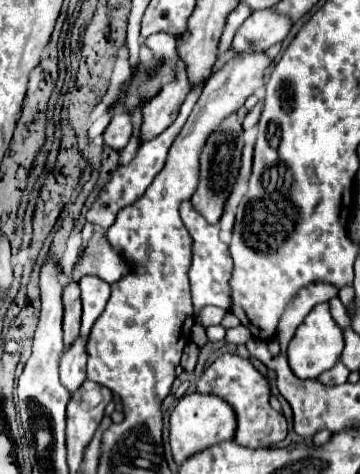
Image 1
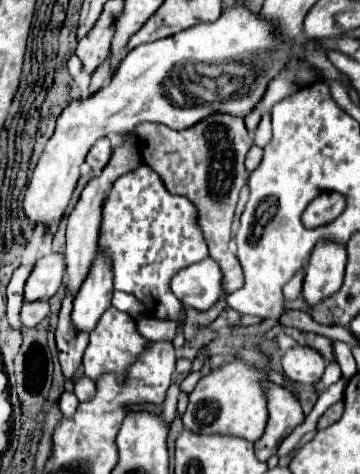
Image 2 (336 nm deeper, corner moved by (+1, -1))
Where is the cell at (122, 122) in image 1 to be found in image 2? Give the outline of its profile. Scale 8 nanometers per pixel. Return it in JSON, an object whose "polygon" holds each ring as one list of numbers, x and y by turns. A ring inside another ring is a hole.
{"polygon":[[100,139,98,143,92,145,92,149,88,151,86,155,86,163,92,167,92,171,98,175,106,163,110,161,110,155,112,155,112,145,108,139]]}

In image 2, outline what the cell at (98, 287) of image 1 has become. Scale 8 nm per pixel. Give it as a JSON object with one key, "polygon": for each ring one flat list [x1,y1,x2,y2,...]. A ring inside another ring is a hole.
{"polygon":[[140,165,114,183,102,209,100,245,114,261,114,289,132,293,150,315,162,321,176,321,180,313,174,311,178,301,170,289,172,277,208,257,194,205,186,197,170,195,148,165]]}

